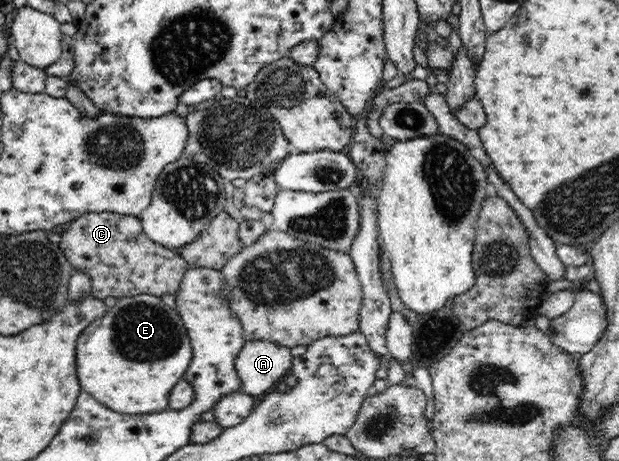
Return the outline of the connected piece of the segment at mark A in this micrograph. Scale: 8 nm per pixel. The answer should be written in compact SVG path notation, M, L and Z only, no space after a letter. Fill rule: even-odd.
M267 340L246 341L235 358L241 391L259 400L292 370L291 349Z

